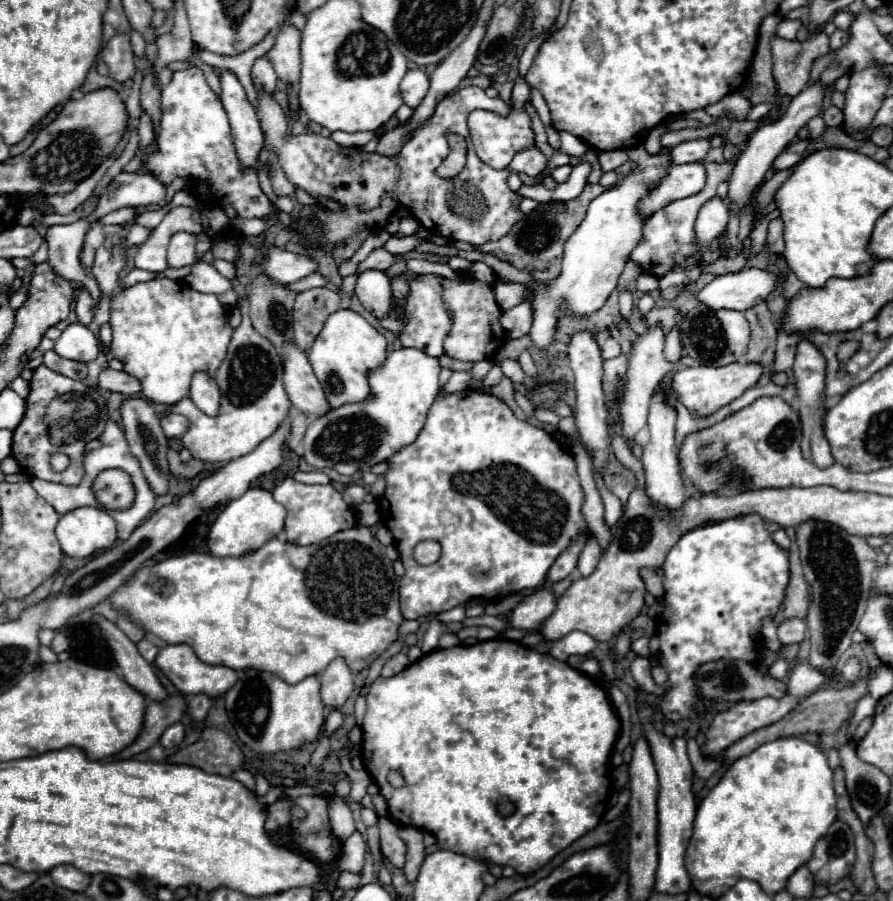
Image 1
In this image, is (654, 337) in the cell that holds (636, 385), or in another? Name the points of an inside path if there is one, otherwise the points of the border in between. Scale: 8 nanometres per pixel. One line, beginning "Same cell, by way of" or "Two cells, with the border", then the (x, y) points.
Same cell, by way of (641, 360)

